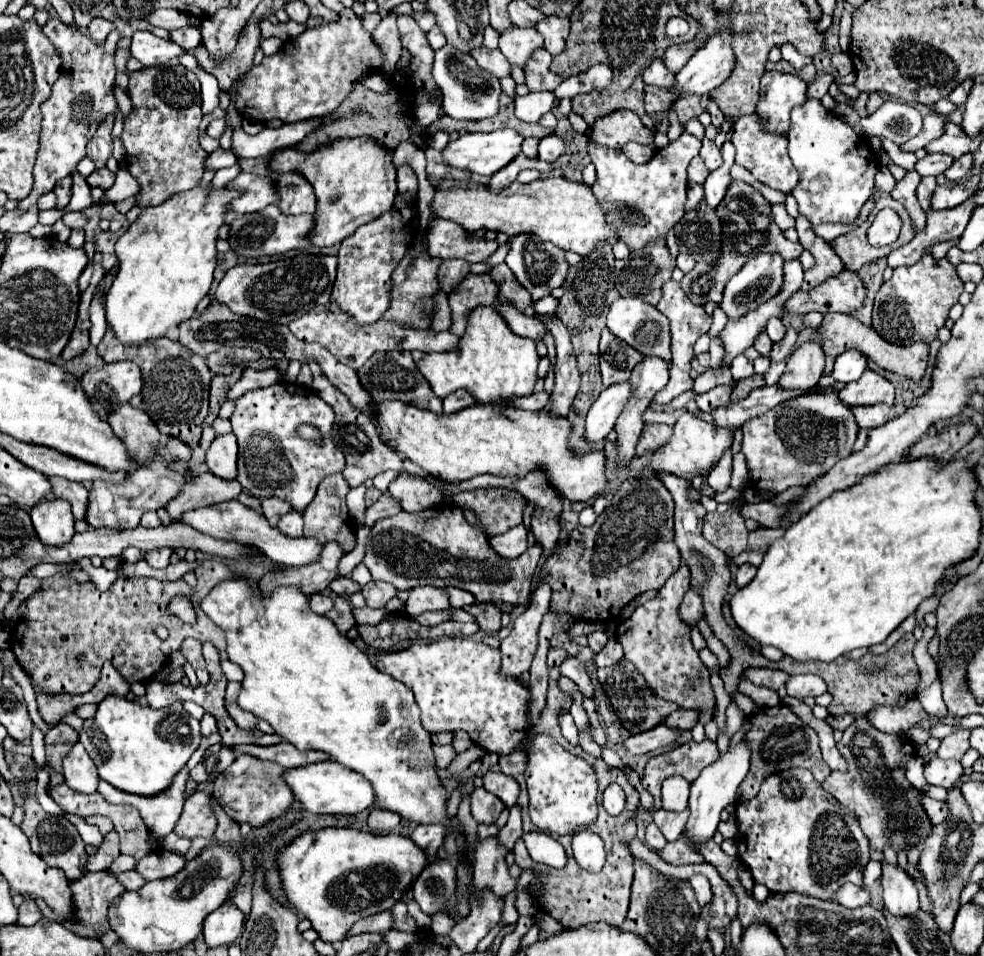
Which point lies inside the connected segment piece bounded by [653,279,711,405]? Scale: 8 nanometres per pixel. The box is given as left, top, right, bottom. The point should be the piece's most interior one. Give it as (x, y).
(688, 322)

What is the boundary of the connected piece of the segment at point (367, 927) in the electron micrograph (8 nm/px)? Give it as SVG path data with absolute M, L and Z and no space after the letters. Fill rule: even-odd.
M383 911L383 913L377 913L377 915L371 915L371 917L365 917L365 919L355 921L353 927L349 929L347 937L359 935L359 933L385 933L385 931L391 929L391 925L393 925L391 913L389 911Z

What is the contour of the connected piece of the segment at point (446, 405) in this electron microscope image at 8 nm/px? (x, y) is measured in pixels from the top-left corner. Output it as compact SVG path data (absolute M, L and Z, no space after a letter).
M459 389L443 399L443 413L455 413L469 405L475 405L475 397L471 393L465 393L463 389Z

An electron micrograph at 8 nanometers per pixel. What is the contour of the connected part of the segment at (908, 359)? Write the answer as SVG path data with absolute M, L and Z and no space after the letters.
M827 313L823 317L823 325L821 325L821 335L819 335L819 343L827 355L827 365L825 365L825 375L831 373L831 365L835 361L835 357L847 349L857 349L861 353L865 353L867 357L871 357L881 369L885 371L893 371L897 375L903 375L915 383L919 383L925 375L927 369L927 357L929 357L929 345L927 343L915 343L911 347L899 347L899 345L891 345L887 341L883 341L873 327L863 325L861 321L843 315L843 313Z

